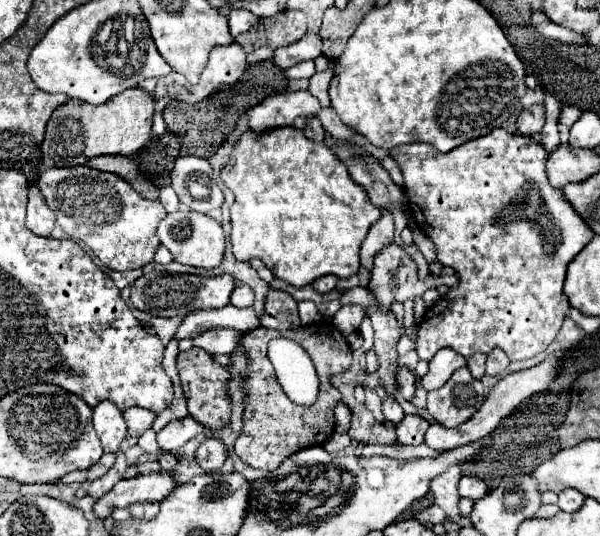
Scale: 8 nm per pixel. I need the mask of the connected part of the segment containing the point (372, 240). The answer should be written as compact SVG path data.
M384 210L382 218L370 226L368 236L362 244L360 260L368 270L372 270L372 260L374 260L376 252L380 252L384 246L392 244L392 238L394 238L394 220L392 220L392 214L388 210Z

